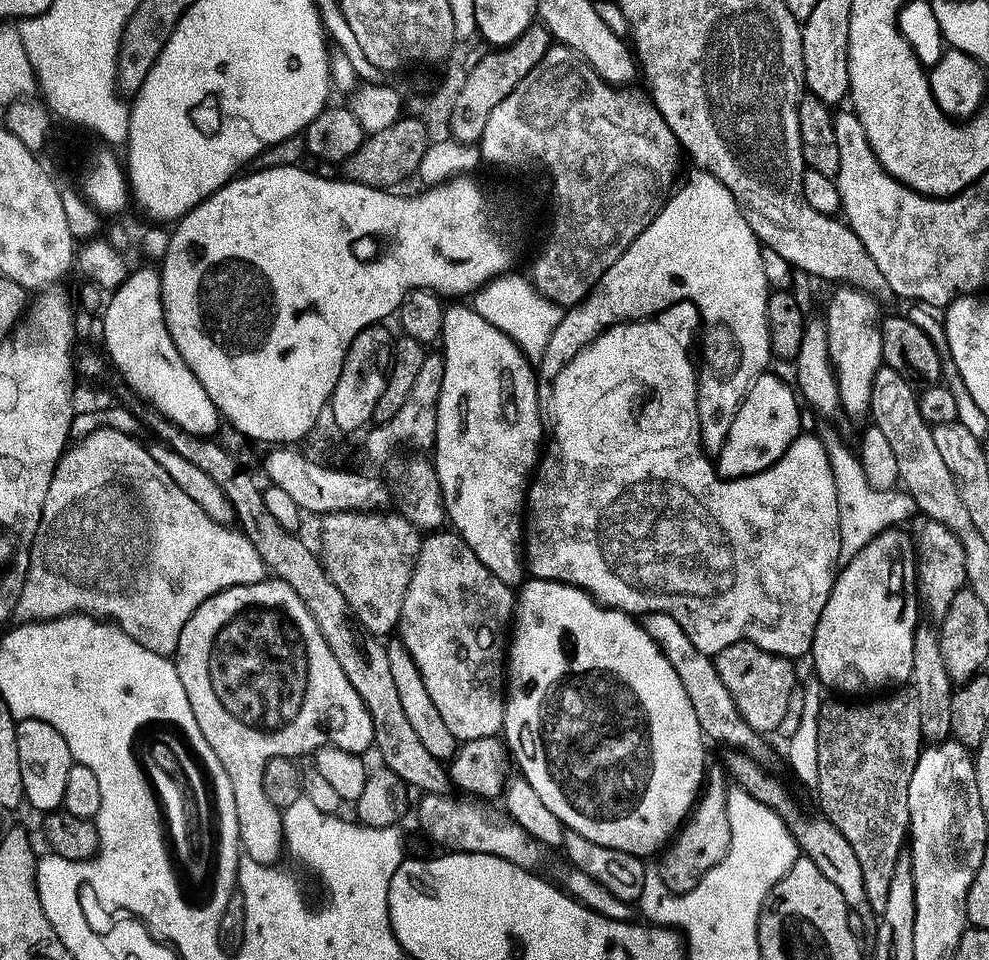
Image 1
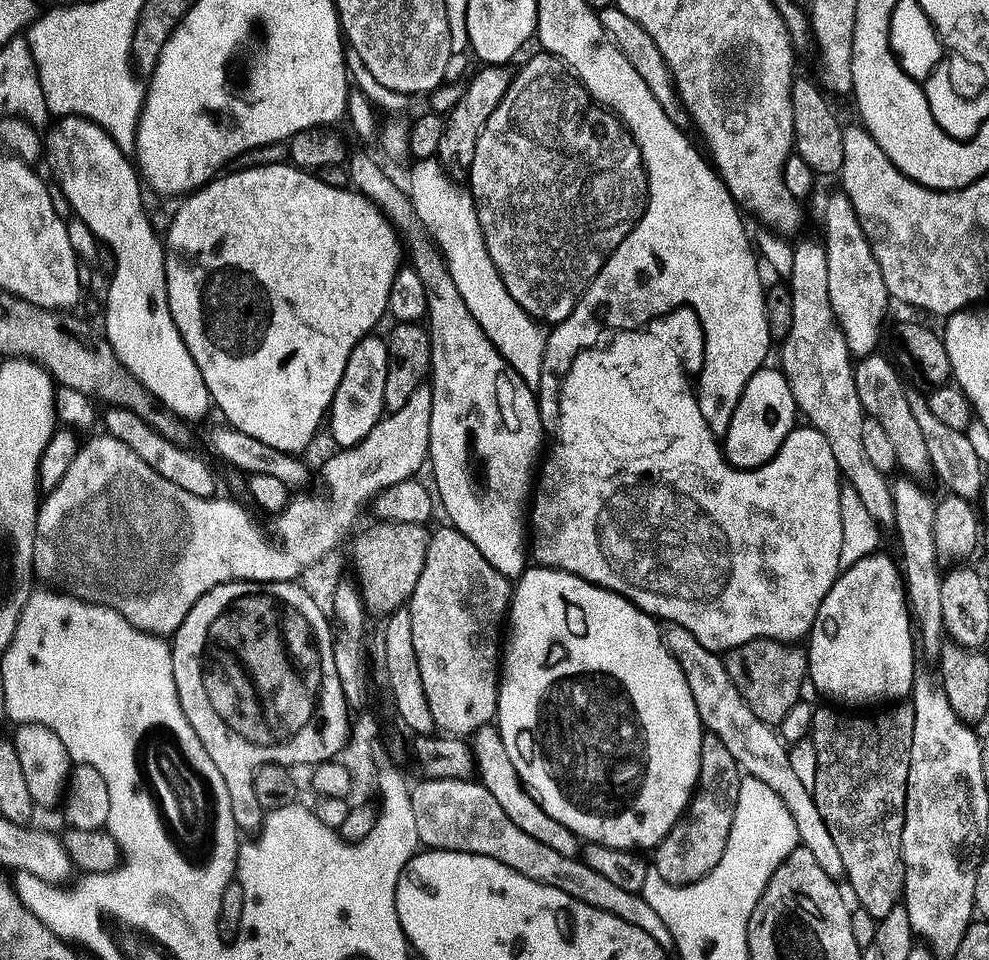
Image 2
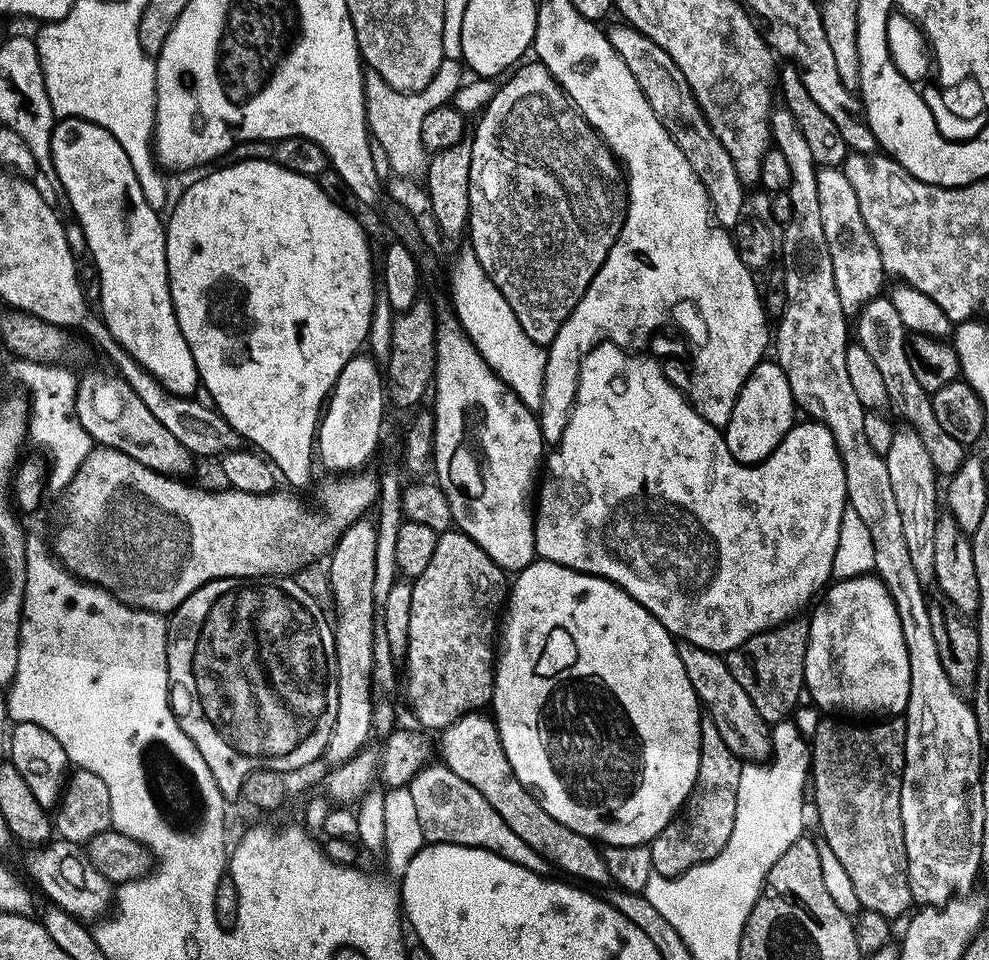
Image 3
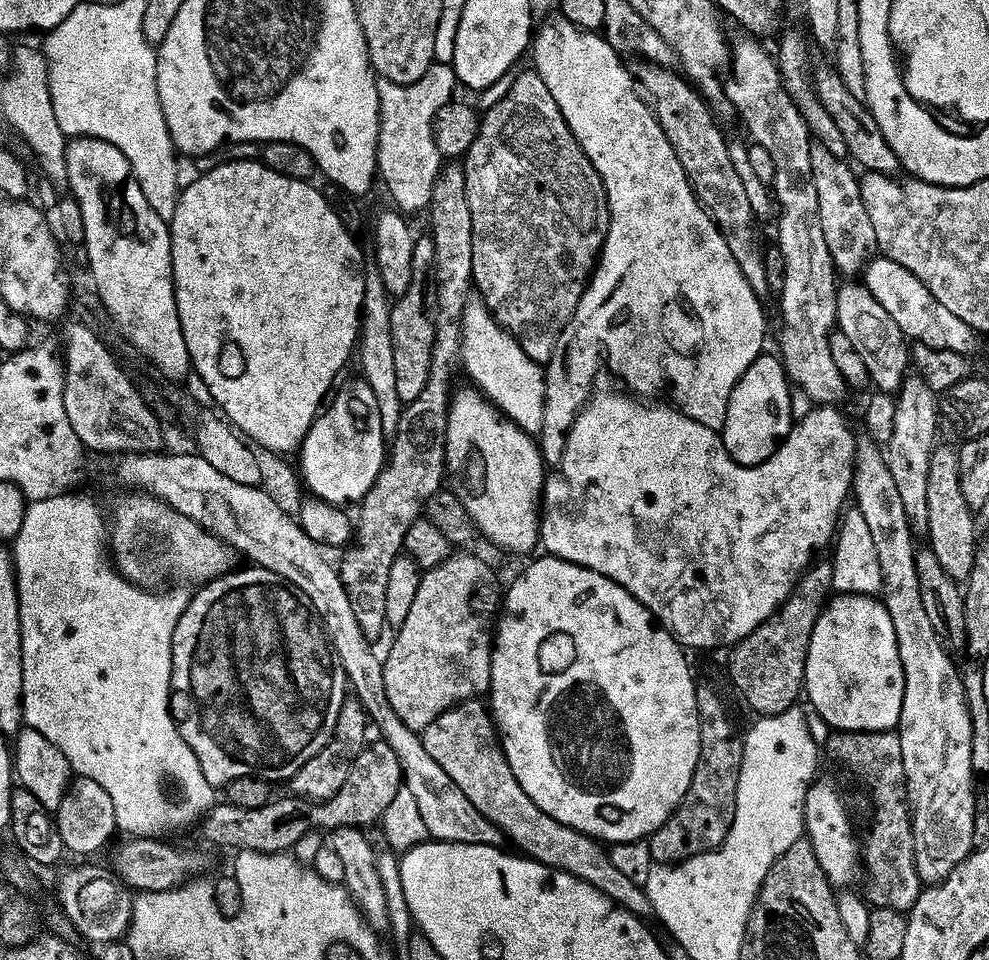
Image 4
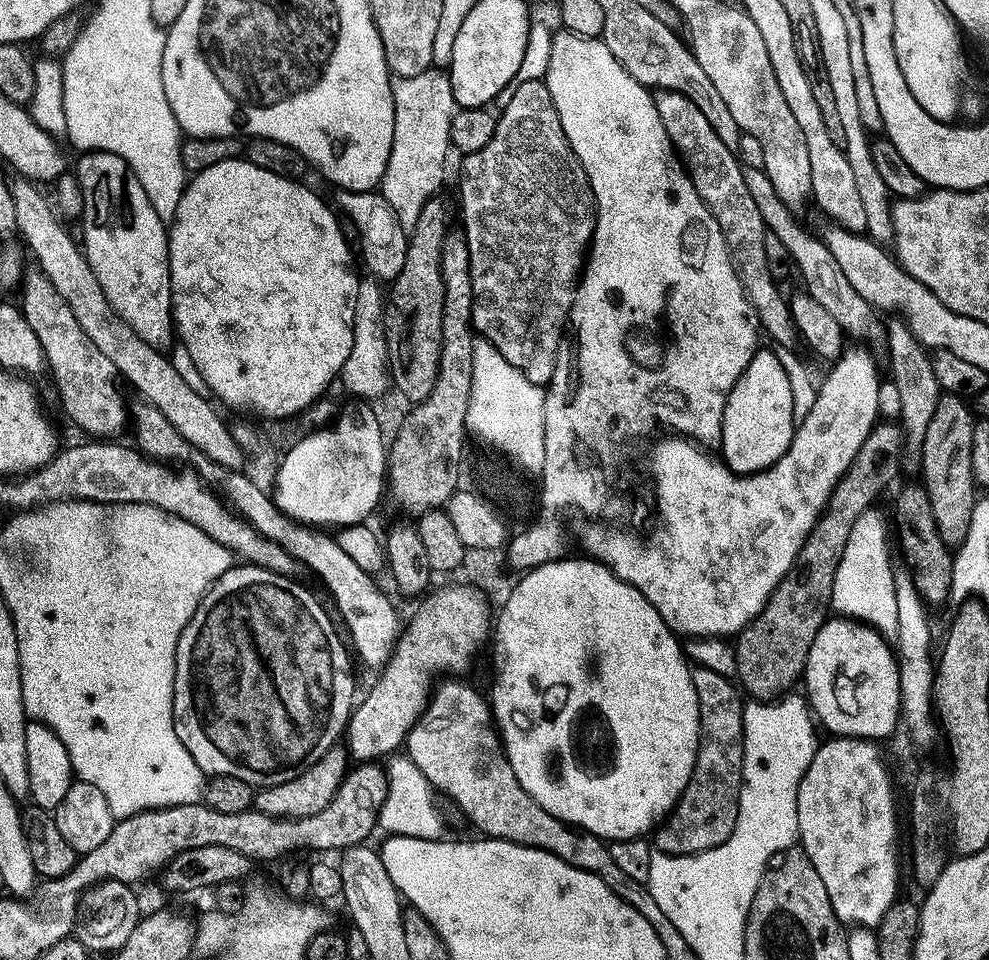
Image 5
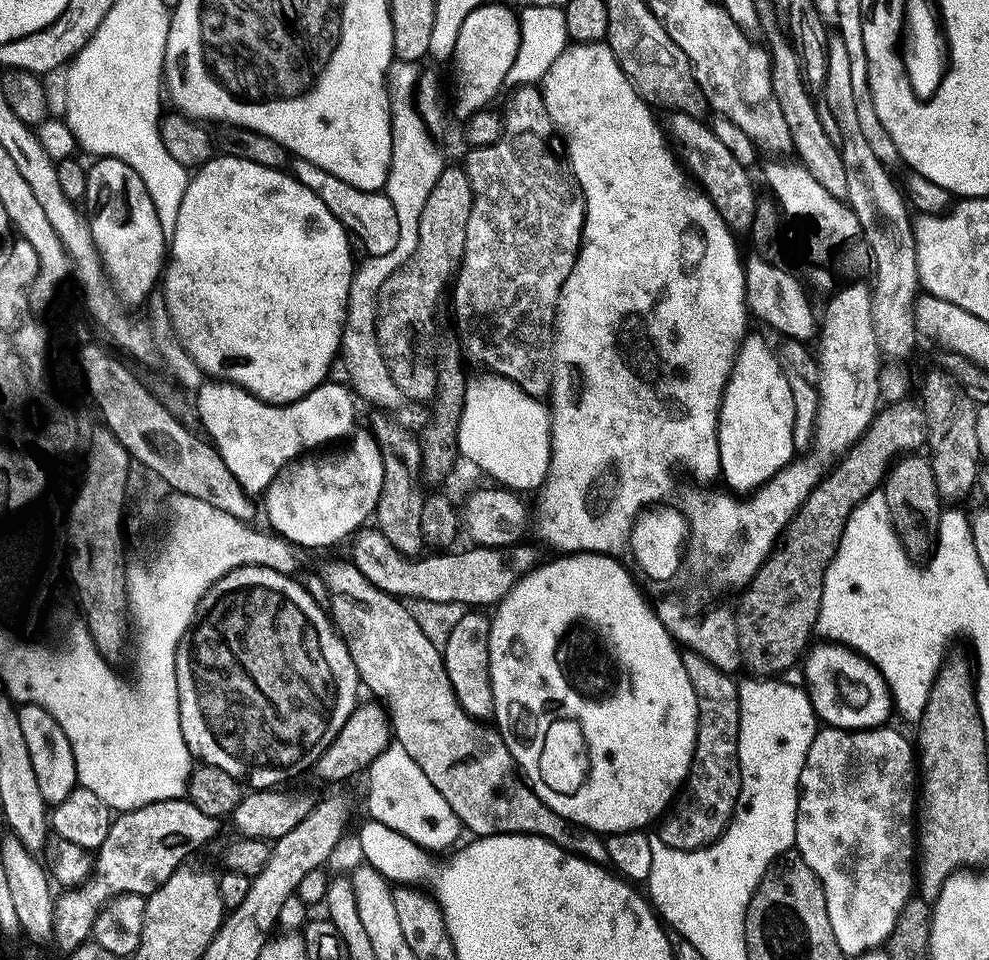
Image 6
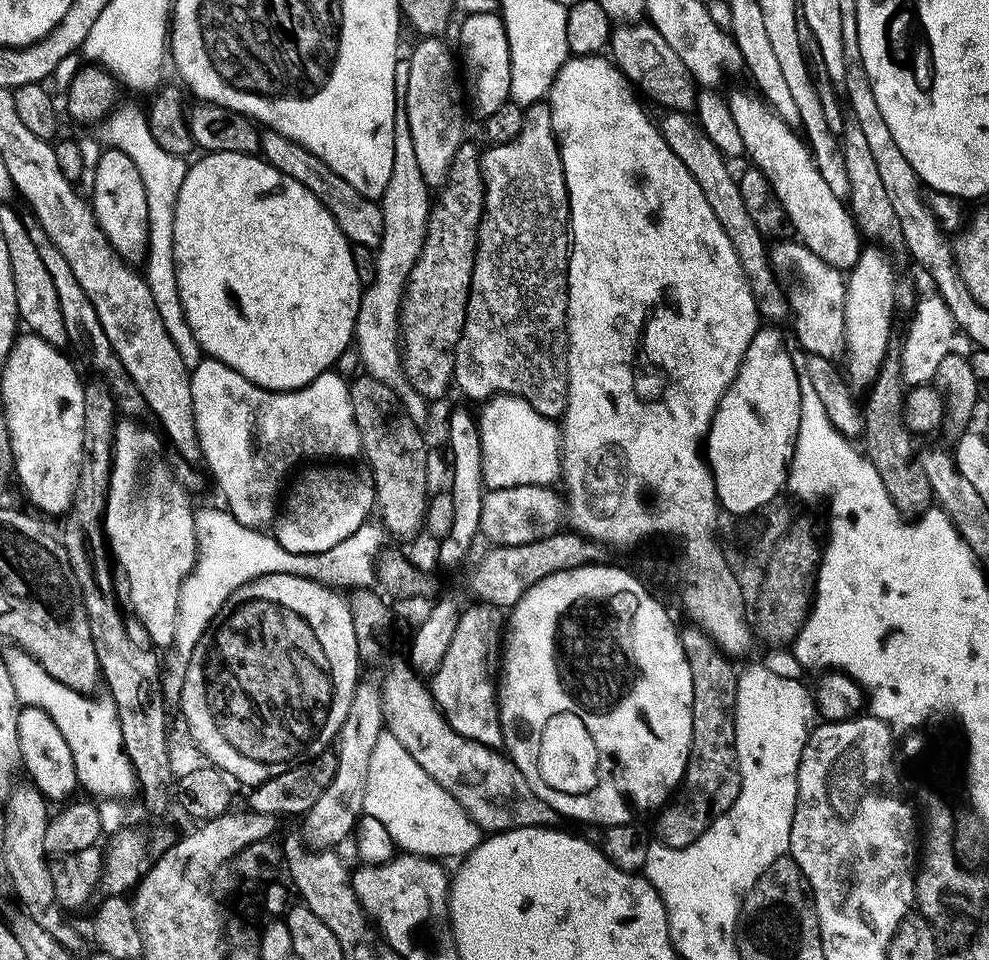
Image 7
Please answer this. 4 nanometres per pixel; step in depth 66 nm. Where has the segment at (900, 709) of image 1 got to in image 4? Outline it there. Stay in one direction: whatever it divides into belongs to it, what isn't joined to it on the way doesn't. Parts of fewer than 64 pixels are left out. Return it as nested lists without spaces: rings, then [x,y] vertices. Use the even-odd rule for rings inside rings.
[[[899,731],[895,732],[836,732],[829,738],[826,752],[833,756],[840,764],[845,764],[852,772],[857,772],[862,779],[868,783],[868,788],[872,791],[872,804],[876,807],[876,813],[872,816],[872,829],[868,832],[868,841],[865,839],[862,844],[862,864],[866,869],[866,880],[868,876],[868,894],[866,900],[869,905],[877,908],[889,908],[890,910],[898,910],[905,914],[911,912],[912,908],[918,902],[922,891],[922,881],[918,870],[916,869],[916,859],[914,858],[914,834],[912,833],[912,811],[908,809],[908,787],[906,786],[906,766],[902,762],[902,742],[900,741]]]

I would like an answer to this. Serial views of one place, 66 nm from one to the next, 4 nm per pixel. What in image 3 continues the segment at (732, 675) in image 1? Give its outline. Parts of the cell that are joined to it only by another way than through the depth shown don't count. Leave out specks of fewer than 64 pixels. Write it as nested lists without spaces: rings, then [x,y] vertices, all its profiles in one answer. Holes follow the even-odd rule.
[[[807,619],[790,620],[771,632],[763,632],[750,638],[741,648],[727,653],[728,669],[742,685],[742,690],[750,694],[754,710],[764,723],[775,726],[787,721],[801,707],[806,696],[806,654],[810,624]]]

